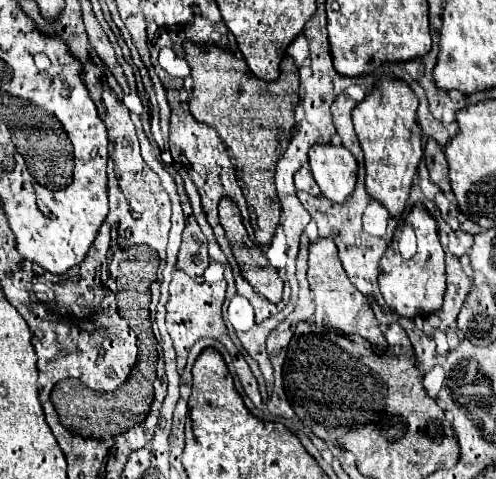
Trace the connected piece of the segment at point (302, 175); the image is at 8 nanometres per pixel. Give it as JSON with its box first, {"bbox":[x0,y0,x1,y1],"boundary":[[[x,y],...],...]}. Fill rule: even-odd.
{"bbox":[295,166,321,196],"boundary":[[[303,166],[303,168],[299,168],[299,170],[295,172],[295,188],[297,188],[297,190],[305,190],[305,192],[309,192],[309,194],[313,194],[313,196],[321,196],[321,190],[319,190],[317,182],[313,180],[311,170],[309,170],[307,166]]]}

